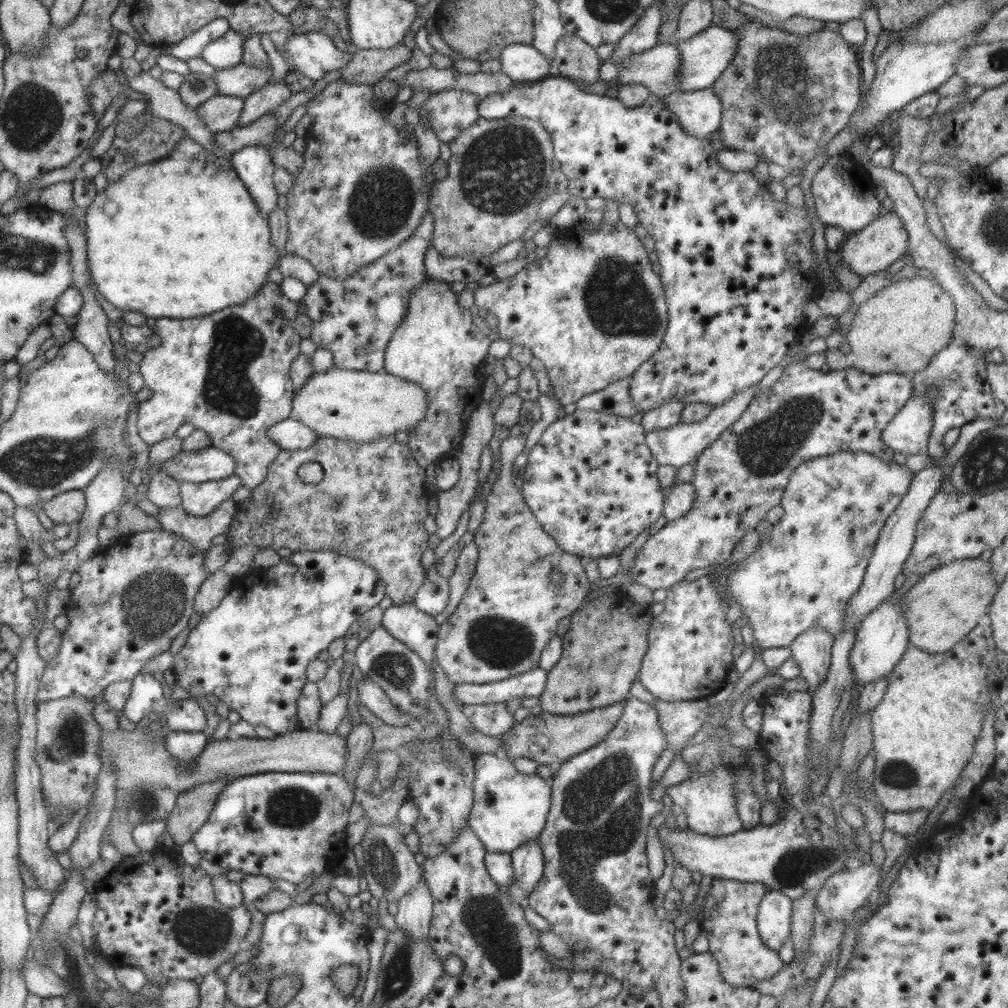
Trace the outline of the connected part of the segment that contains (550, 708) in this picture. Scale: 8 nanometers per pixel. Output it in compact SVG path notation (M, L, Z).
M624 591L581 604L569 616L569 629L561 637L561 658L546 672L546 683L538 696L542 712L573 715L627 698L648 648L648 612L648 606L639 606Z

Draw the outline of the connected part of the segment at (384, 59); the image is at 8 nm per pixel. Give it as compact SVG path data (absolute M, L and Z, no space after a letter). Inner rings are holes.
M403 42L394 48L359 49L352 54L351 60L339 69L339 81L361 85L371 85L384 78L391 68L406 62L413 50Z

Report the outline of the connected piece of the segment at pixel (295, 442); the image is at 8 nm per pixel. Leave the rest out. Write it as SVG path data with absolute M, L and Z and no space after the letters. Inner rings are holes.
M289 416L276 422L266 432L266 437L283 450L301 450L312 445L317 436L311 429L301 424L296 418Z

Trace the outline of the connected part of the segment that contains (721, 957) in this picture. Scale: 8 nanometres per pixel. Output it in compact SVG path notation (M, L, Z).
M712 877L701 912L697 913L698 926L708 940L708 951L719 965L721 978L731 986L751 988L751 984L772 978L785 966L777 952L763 946L755 923L759 901L768 889L760 882Z

